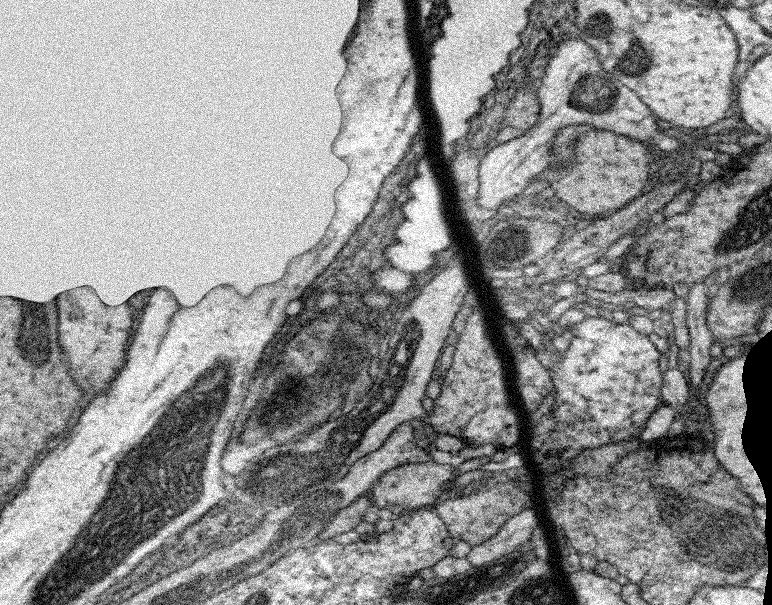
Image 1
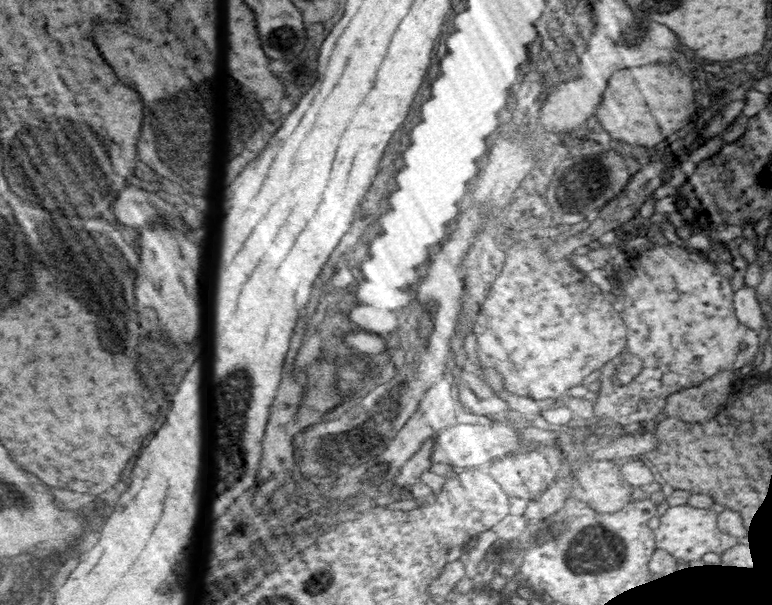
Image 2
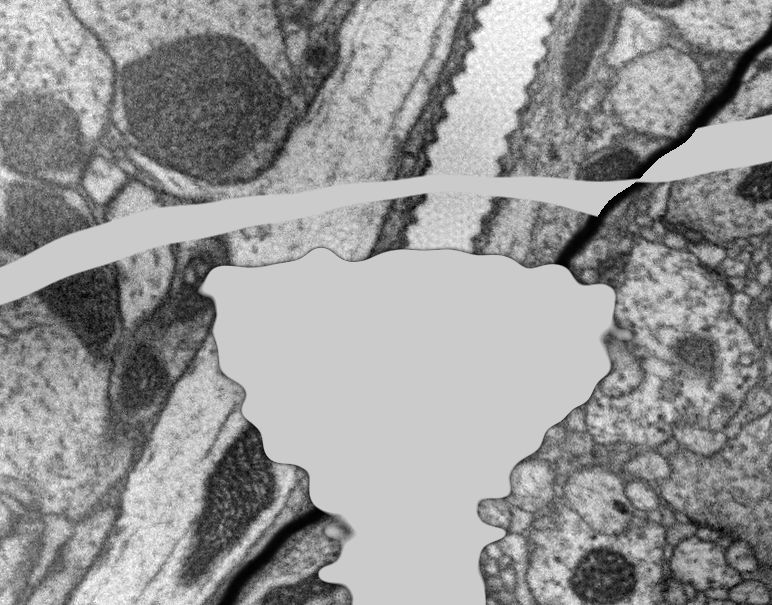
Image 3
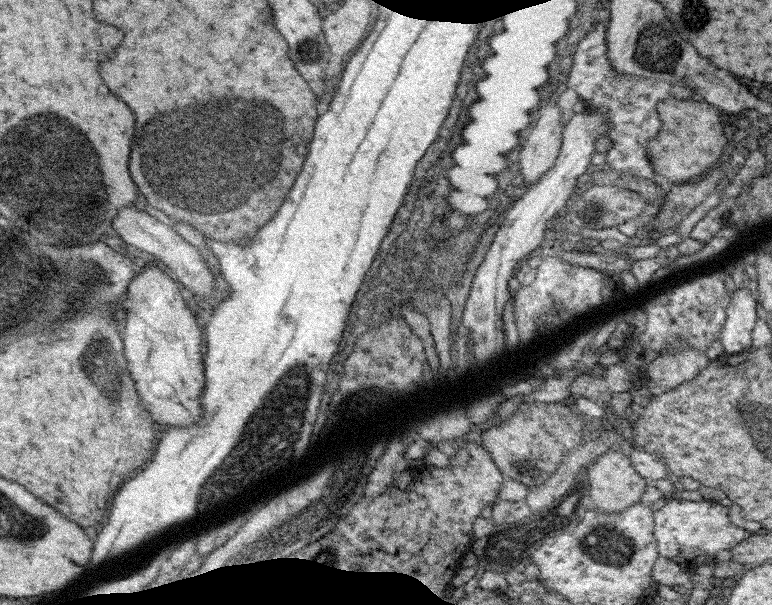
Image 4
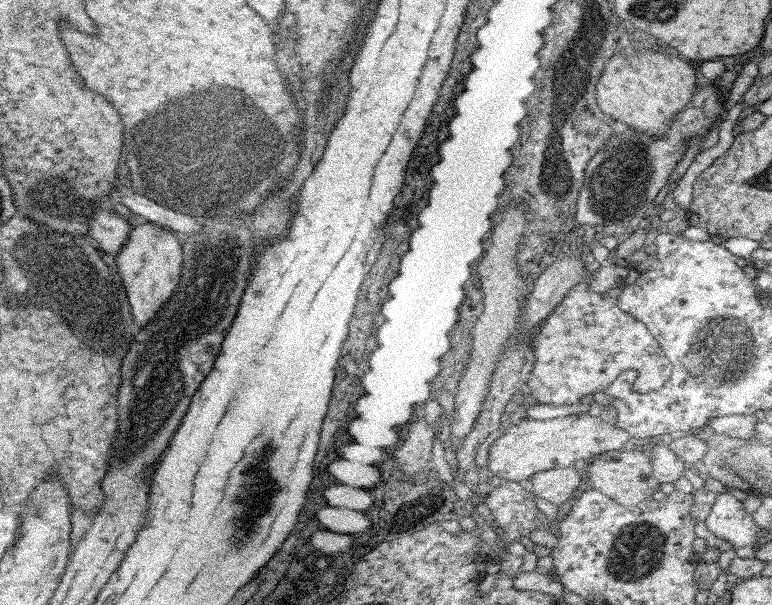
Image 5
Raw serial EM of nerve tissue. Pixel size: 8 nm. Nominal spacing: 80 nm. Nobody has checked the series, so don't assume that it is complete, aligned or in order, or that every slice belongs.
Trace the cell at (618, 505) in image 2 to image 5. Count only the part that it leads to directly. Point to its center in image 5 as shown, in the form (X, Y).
(625, 477)

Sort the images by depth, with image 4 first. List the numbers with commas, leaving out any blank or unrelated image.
4, 1, 2, 3, 5

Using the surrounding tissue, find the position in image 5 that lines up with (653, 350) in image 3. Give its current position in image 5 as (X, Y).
(685, 346)

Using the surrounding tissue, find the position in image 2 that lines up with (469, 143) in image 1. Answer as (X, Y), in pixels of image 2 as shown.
(521, 90)

